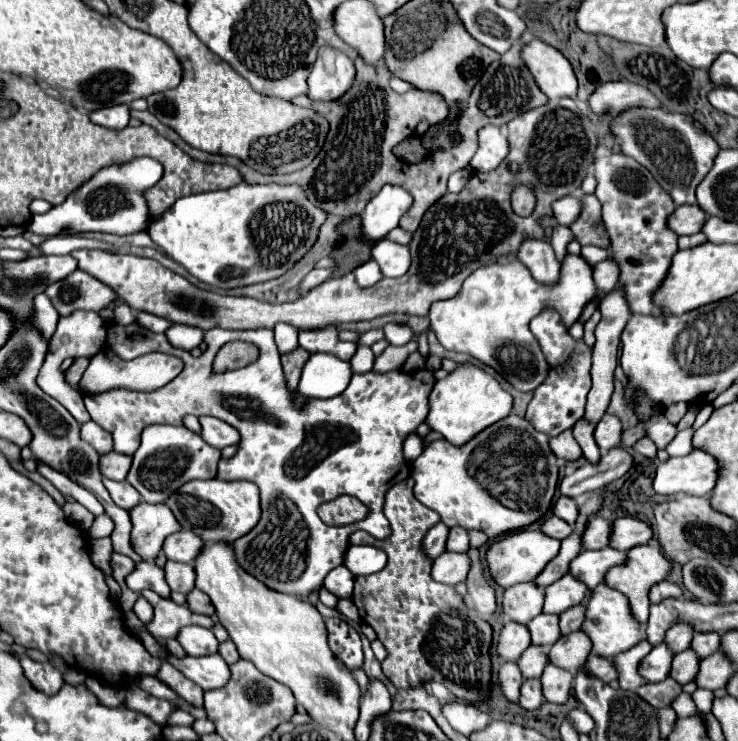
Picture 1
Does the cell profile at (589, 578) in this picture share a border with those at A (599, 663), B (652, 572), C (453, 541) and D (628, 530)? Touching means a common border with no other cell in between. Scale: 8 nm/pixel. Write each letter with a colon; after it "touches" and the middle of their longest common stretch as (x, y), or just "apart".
A: apart
B: touches (614, 566)
C: apart
D: touches (616, 549)

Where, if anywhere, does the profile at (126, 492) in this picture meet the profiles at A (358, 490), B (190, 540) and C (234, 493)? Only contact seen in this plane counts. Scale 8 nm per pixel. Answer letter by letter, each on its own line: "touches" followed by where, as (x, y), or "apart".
A: touches (135, 488)
B: apart
C: apart

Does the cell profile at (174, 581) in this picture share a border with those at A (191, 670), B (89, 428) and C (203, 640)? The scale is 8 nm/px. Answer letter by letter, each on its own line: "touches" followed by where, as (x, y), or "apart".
A: apart
B: apart
C: apart

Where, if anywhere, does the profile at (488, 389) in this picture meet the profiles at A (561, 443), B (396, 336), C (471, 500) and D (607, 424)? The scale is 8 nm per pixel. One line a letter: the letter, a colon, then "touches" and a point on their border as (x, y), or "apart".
A: apart
B: apart
C: touches (476, 434)
D: apart

